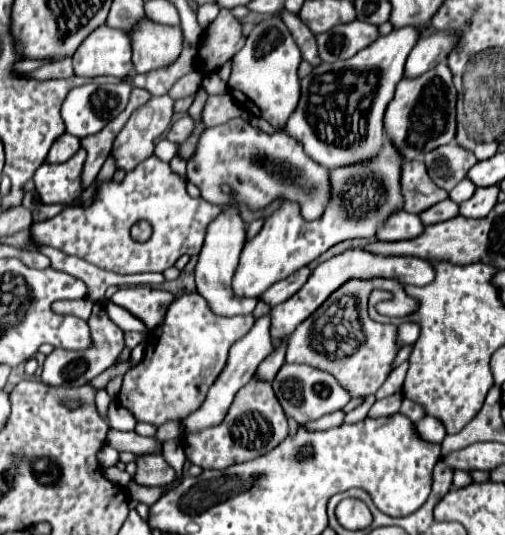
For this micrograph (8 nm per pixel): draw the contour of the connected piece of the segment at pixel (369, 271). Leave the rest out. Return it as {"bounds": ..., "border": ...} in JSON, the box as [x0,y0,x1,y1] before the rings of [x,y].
{"bounds":[270,251,435,341],"border":[[[347,251],[341,253],[329,261],[323,261],[309,277],[309,281],[295,293],[295,297],[287,299],[285,303],[279,303],[277,307],[270,310],[271,327],[270,335],[273,339],[281,341],[283,337],[289,337],[297,329],[299,323],[303,323],[337,287],[341,287],[347,279],[353,277],[391,277],[407,285],[417,285],[423,287],[435,279],[435,269],[429,261],[417,259],[417,257],[379,257],[373,253],[363,253],[363,251]]]}

